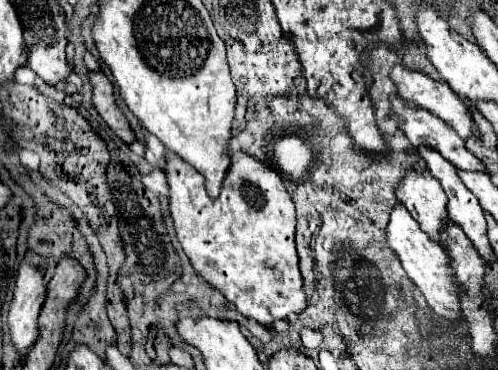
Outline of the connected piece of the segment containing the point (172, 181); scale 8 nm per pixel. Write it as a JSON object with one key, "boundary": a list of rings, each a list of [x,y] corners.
{"boundary":[[[233,151],[229,175],[223,181],[223,189],[217,199],[211,199],[207,195],[203,175],[175,153],[167,153],[165,175],[171,187],[171,215],[183,251],[187,253],[193,269],[209,285],[219,289],[241,315],[251,317],[265,327],[273,327],[275,321],[287,319],[293,313],[301,313],[307,307],[307,297],[299,271],[299,257],[295,249],[295,205],[277,171],[259,163],[243,151]]]}

